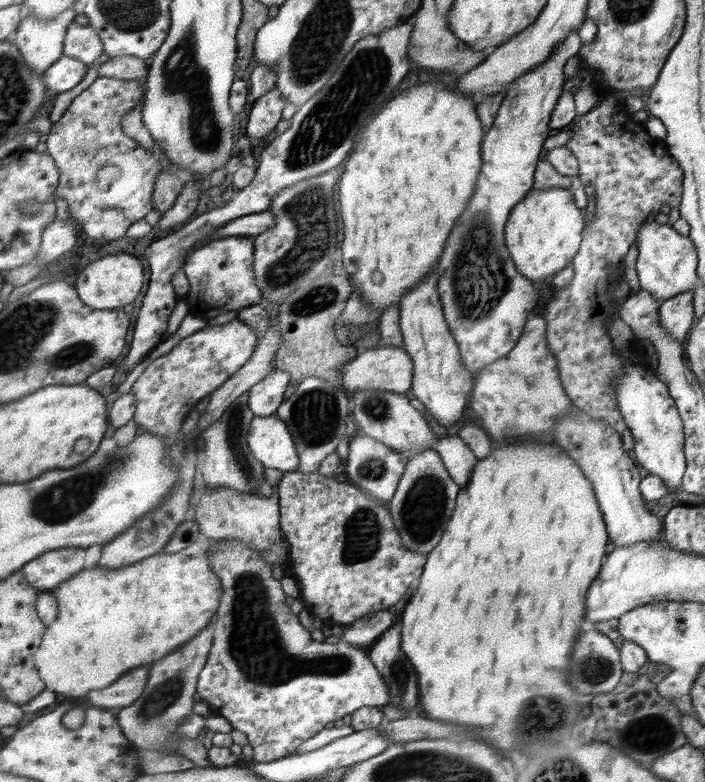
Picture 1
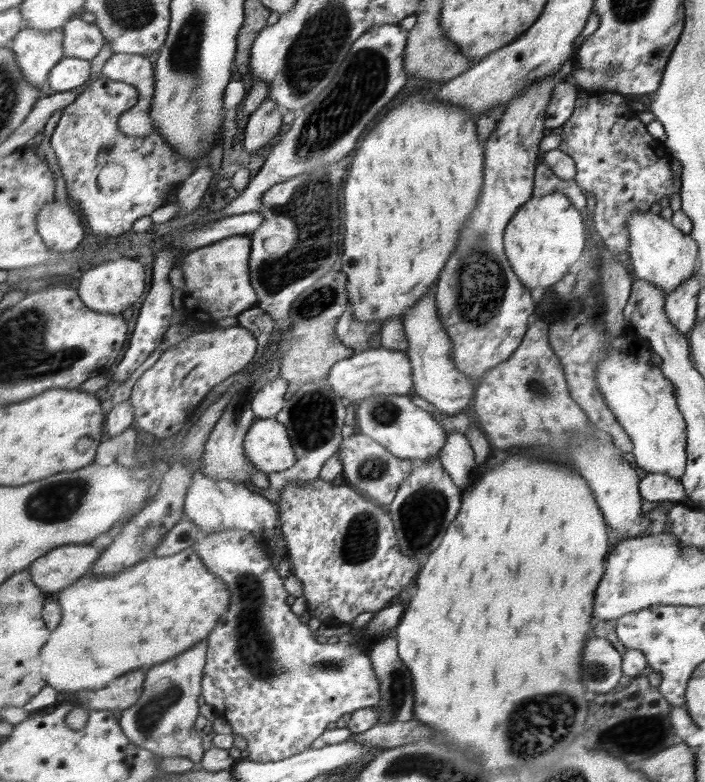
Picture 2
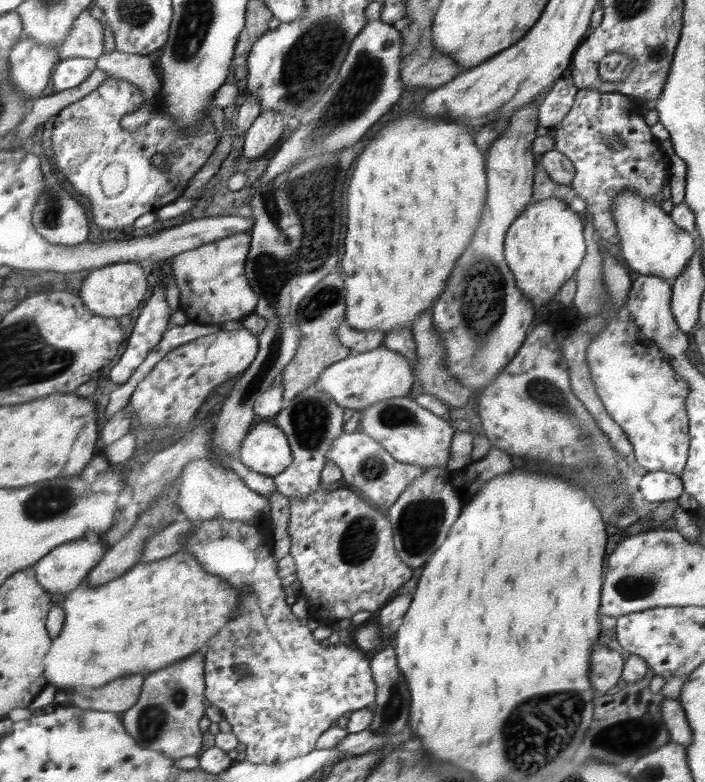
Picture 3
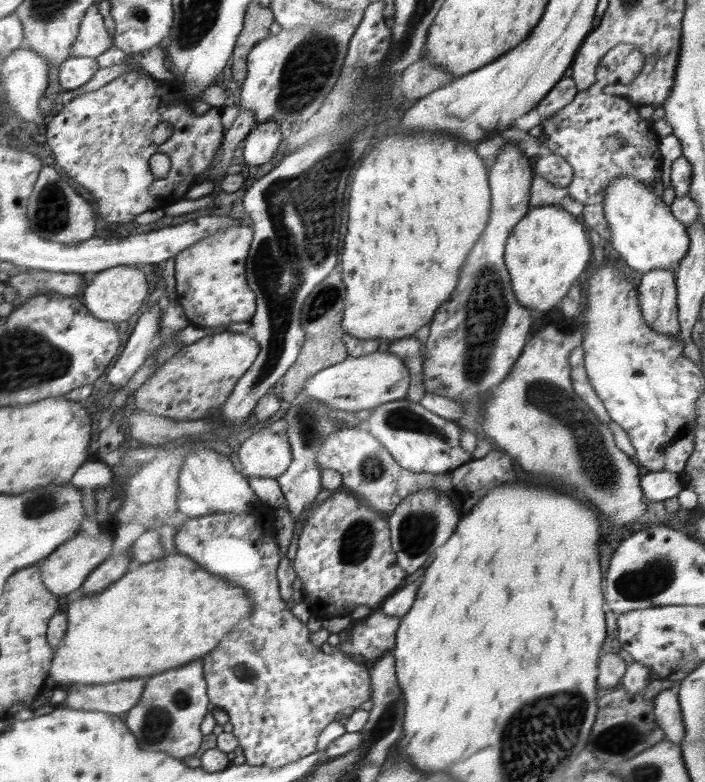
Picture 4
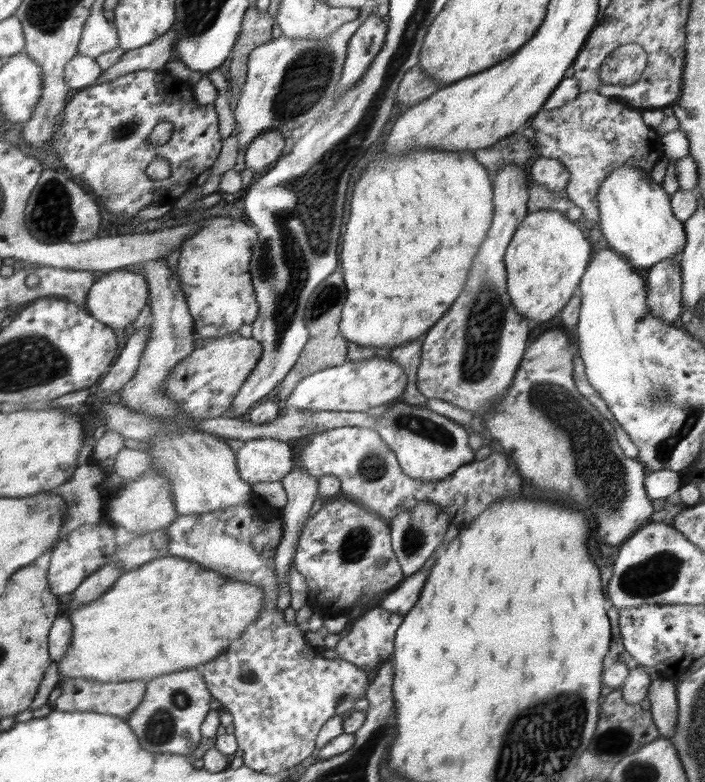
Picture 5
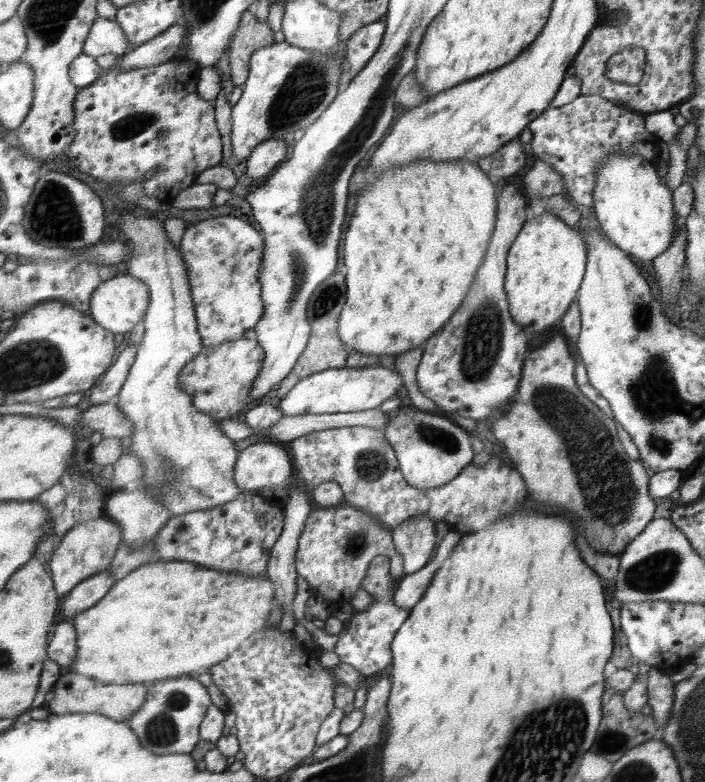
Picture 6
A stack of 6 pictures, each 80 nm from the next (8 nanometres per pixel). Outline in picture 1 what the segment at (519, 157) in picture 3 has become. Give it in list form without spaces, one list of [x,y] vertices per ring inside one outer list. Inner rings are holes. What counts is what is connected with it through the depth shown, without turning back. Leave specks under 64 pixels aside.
[[[572,31],[566,40],[559,44],[559,48],[551,58],[547,58],[534,70],[525,72],[524,76],[509,86],[498,114],[492,126],[486,131],[481,144],[482,167],[473,197],[456,222],[456,234],[452,234],[452,242],[448,242],[448,254],[444,254],[444,262],[436,266],[436,272],[440,274],[437,289],[446,317],[445,321],[459,345],[464,367],[468,367],[468,370],[477,376],[485,367],[492,365],[496,360],[500,361],[515,348],[521,334],[524,333],[522,328],[527,324],[526,316],[530,314],[530,310],[536,306],[536,300],[538,300],[532,281],[516,272],[516,266],[510,258],[511,254],[506,250],[504,226],[507,226],[506,222],[509,221],[512,210],[524,200],[532,188],[534,170],[540,160],[540,152],[546,144],[548,130],[551,127],[551,116],[559,102],[559,96],[564,92],[563,85],[567,80],[564,76],[564,65],[572,56],[578,55],[582,47],[581,38],[577,32]]]

